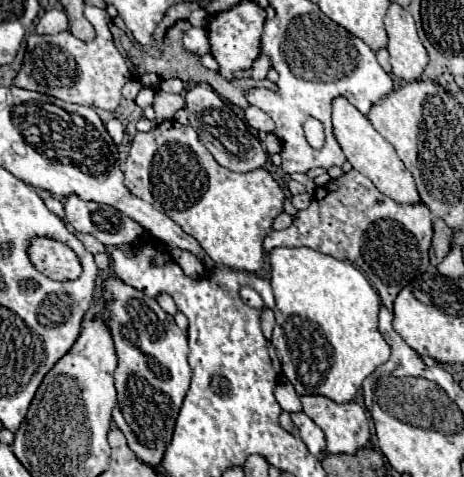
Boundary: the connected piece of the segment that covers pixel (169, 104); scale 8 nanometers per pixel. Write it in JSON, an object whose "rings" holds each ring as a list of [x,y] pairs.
{"rings":[[[157,91],[155,93],[155,113],[157,113],[157,123],[173,119],[175,111],[183,109],[185,101],[181,95],[171,95],[165,91]]]}

